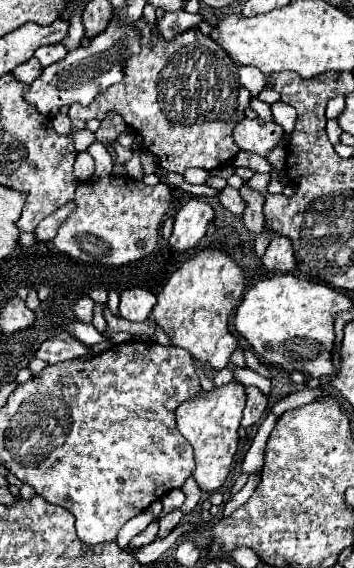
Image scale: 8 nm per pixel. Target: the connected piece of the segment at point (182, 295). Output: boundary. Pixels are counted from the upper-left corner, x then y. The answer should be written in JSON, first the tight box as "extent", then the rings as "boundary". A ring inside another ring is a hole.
{"extent":[151,247,245,377],"boundary":[[[207,247],[181,263],[181,267],[169,277],[151,315],[171,337],[173,345],[187,349],[195,359],[199,359],[211,377],[211,369],[223,369],[237,347],[237,337],[229,331],[229,317],[239,305],[243,289],[245,275],[235,259],[219,247]]]}

